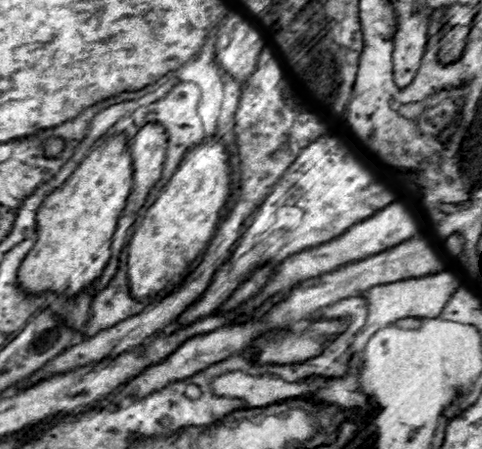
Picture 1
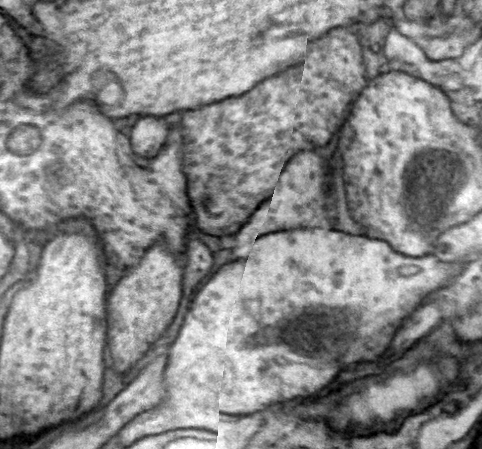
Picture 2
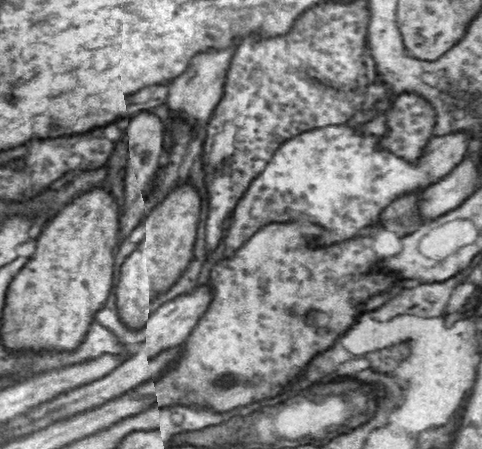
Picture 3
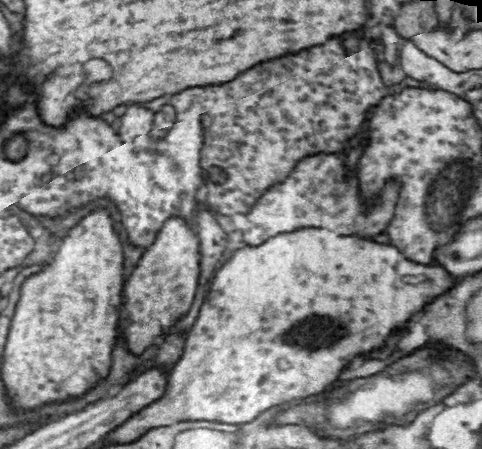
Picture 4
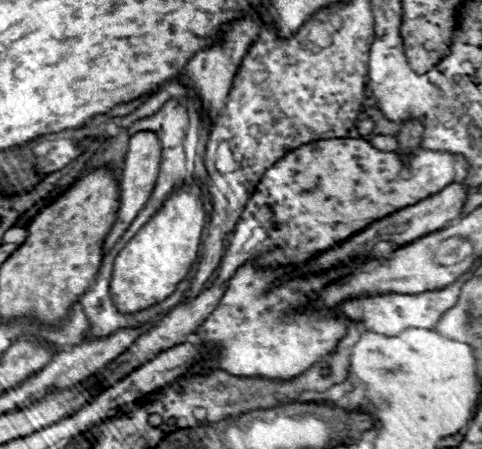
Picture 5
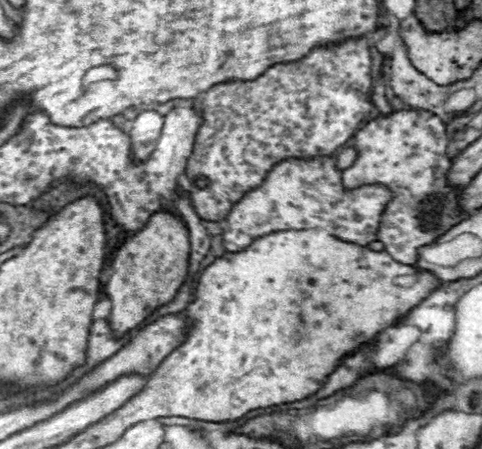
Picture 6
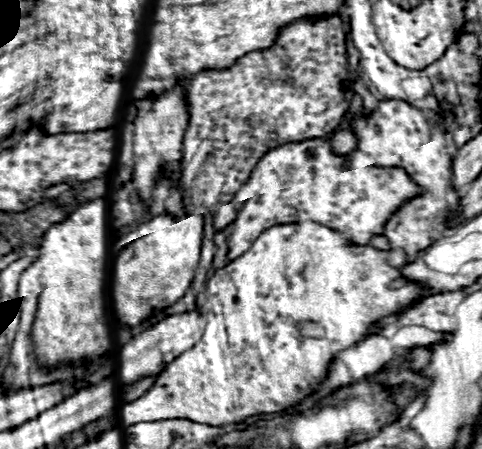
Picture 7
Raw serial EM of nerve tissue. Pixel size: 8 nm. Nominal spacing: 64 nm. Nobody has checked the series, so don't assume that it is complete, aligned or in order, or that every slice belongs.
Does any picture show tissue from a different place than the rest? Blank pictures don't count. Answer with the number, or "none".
none

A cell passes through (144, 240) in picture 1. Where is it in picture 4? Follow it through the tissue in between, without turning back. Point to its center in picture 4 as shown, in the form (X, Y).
(162, 292)

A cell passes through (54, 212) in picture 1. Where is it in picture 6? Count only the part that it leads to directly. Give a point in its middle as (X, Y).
(37, 321)

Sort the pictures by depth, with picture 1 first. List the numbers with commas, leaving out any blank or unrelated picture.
1, 5, 3, 7, 6, 4, 2

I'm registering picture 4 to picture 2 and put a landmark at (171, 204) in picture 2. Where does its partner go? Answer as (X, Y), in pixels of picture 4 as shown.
(182, 177)

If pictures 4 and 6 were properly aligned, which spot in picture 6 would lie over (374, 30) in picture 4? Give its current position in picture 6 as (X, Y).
(394, 36)

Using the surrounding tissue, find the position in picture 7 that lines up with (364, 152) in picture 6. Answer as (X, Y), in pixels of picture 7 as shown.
(353, 141)

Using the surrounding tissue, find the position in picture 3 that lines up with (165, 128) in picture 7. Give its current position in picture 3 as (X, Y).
(193, 109)

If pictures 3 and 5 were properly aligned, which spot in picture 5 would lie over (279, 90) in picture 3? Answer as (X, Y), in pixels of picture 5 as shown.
(277, 103)

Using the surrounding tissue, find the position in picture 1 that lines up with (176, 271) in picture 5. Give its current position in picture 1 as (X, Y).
(186, 256)

